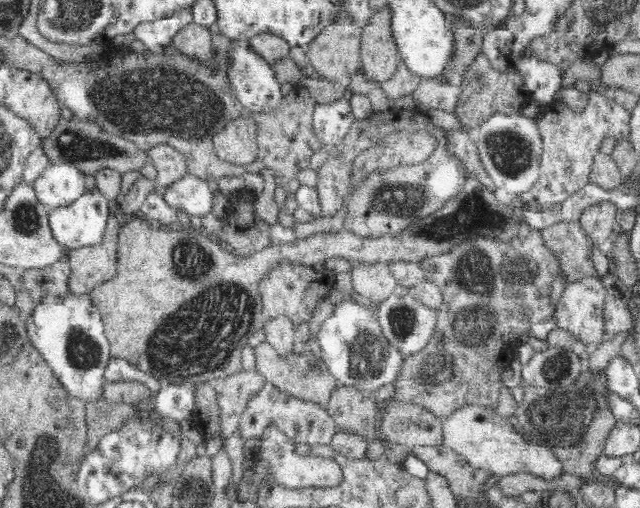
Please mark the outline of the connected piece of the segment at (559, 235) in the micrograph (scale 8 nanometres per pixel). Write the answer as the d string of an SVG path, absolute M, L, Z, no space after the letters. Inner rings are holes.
M551 225L551 229L543 229L543 245L559 260L559 269L563 271L563 277L567 277L567 285L575 281L583 281L583 277L594 277L595 281L603 281L603 276L595 270L595 257L591 256L591 241L583 237L583 228L579 225Z

